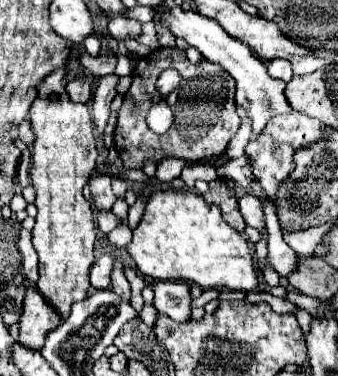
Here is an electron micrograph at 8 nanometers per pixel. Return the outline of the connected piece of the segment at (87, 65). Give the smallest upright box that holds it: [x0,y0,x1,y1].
[80,53,116,77]

